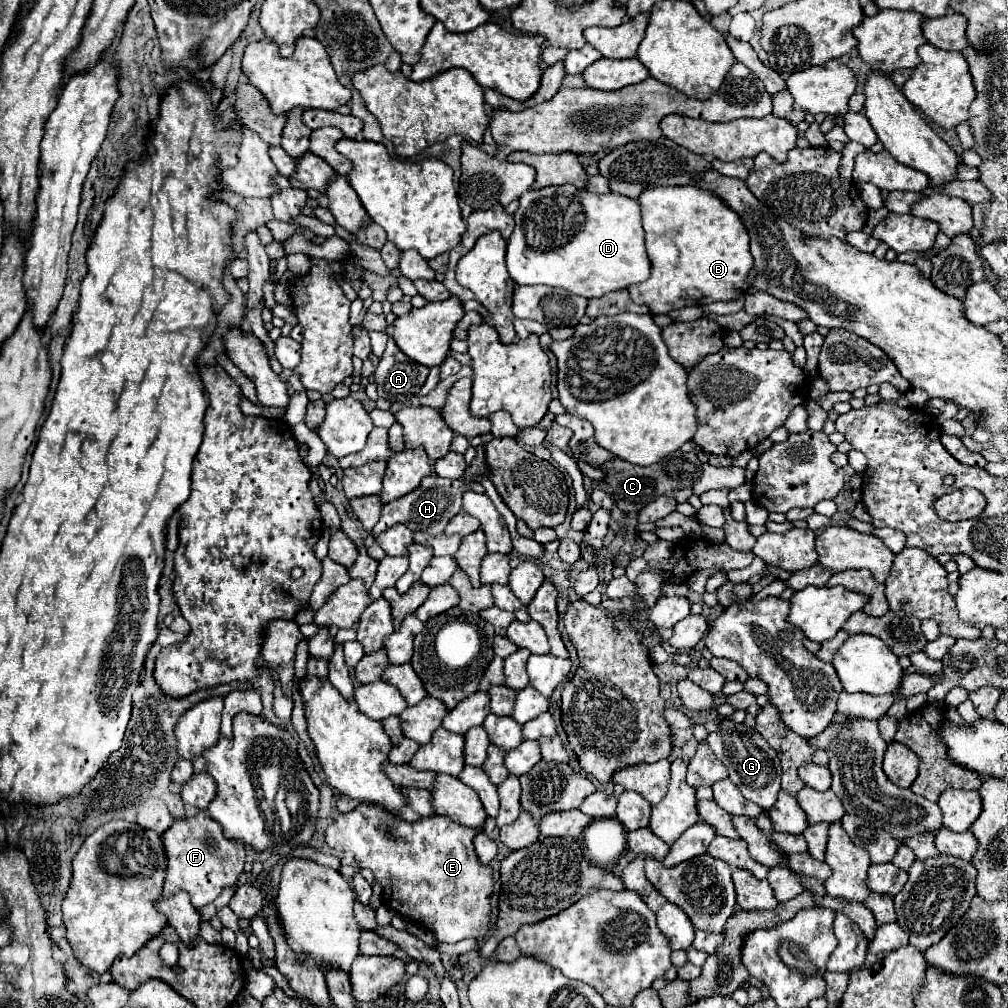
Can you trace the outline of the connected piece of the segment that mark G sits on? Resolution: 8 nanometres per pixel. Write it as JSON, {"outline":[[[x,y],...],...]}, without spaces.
{"outline":[[[719,722],[719,730],[709,734],[707,738],[709,748],[715,752],[715,756],[725,764],[729,770],[729,780],[739,788],[739,792],[761,806],[765,812],[775,804],[777,794],[781,790],[781,764],[777,752],[767,744],[767,740],[755,730],[747,728],[745,724],[733,724],[733,722]]]}

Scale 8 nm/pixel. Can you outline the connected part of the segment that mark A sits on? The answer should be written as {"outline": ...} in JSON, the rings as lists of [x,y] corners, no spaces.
{"outline":[[[389,338],[387,348],[383,356],[379,358],[377,370],[373,374],[373,380],[377,384],[377,394],[385,400],[409,404],[421,386],[425,384],[429,374],[427,366],[421,366],[419,362],[405,356],[393,338]]]}

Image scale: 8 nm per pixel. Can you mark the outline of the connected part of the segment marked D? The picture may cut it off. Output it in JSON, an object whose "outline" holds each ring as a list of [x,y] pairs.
{"outline":[[[573,184],[529,190],[527,194],[523,194],[519,198],[519,208],[515,212],[515,230],[513,230],[513,234],[507,242],[507,270],[509,270],[511,278],[515,280],[515,284],[545,284],[545,286],[555,286],[555,288],[569,290],[569,292],[573,292],[577,296],[583,296],[583,298],[599,298],[607,292],[621,290],[621,288],[627,288],[631,284],[637,284],[637,282],[643,282],[643,280],[649,278],[651,266],[649,266],[649,258],[647,258],[647,252],[645,252],[643,238],[645,238],[645,232],[643,232],[643,226],[641,226],[641,208],[639,208],[637,200],[623,198],[621,194],[613,194],[613,192],[593,194],[593,192],[587,192],[583,188],[575,188]]]}

